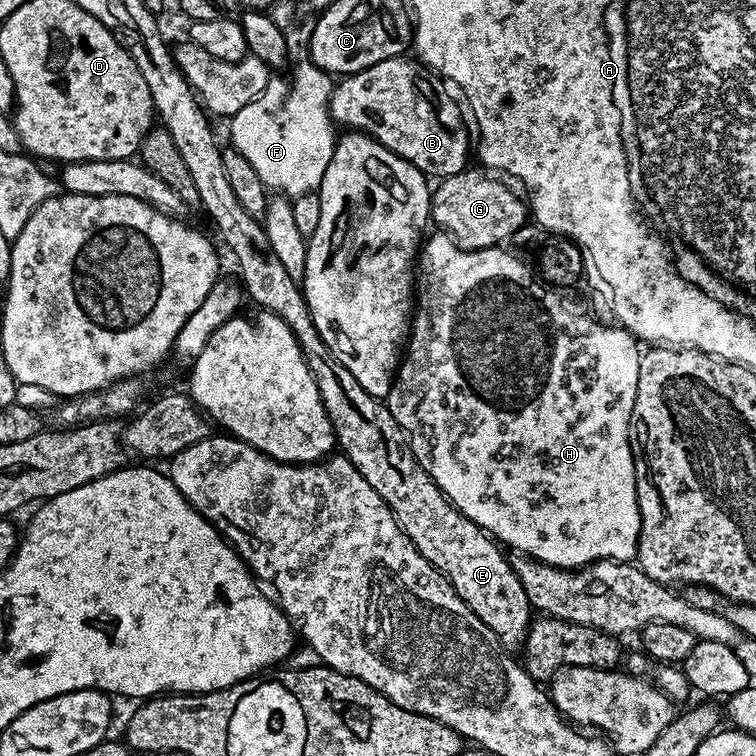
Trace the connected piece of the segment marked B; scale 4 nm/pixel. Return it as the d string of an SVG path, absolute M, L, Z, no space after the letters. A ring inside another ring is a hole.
M401 54L394 58L386 58L374 66L361 72L354 72L345 76L340 85L331 89L328 97L328 115L337 125L345 124L345 129L353 132L363 132L366 136L373 136L386 150L406 158L410 166L414 166L424 176L429 178L443 178L453 176L469 167L468 160L468 132L460 125L460 120L452 111L456 104L447 100L440 93L435 84L433 73L425 68L419 60Z

